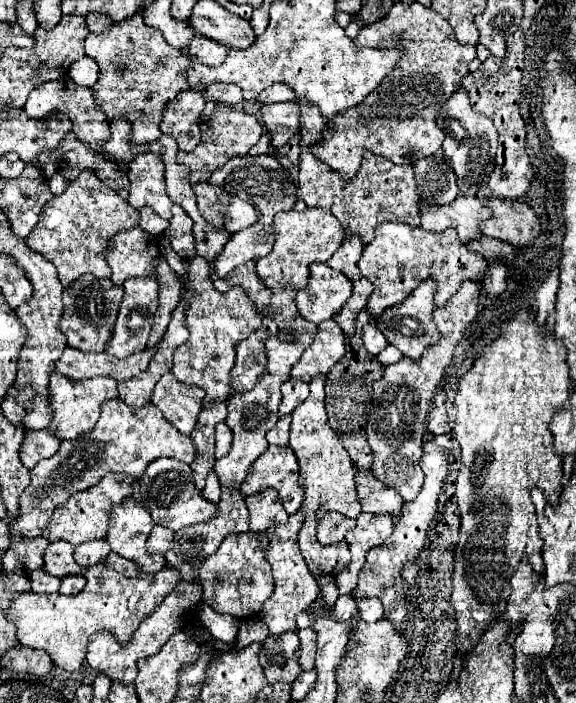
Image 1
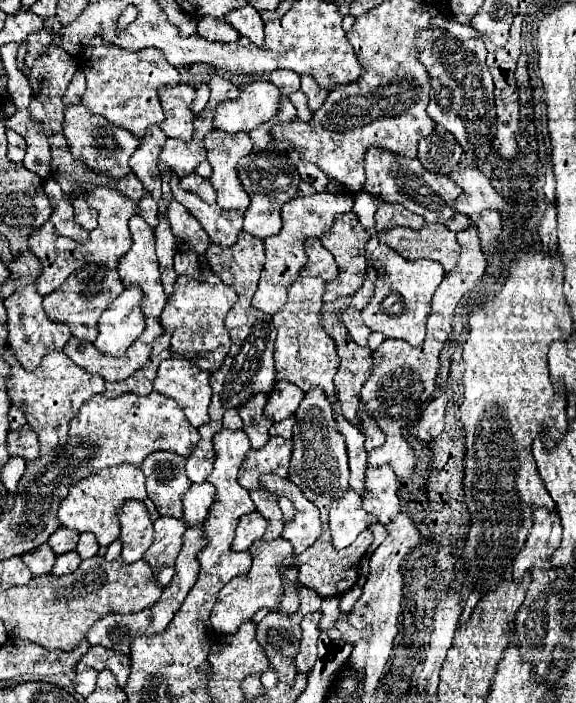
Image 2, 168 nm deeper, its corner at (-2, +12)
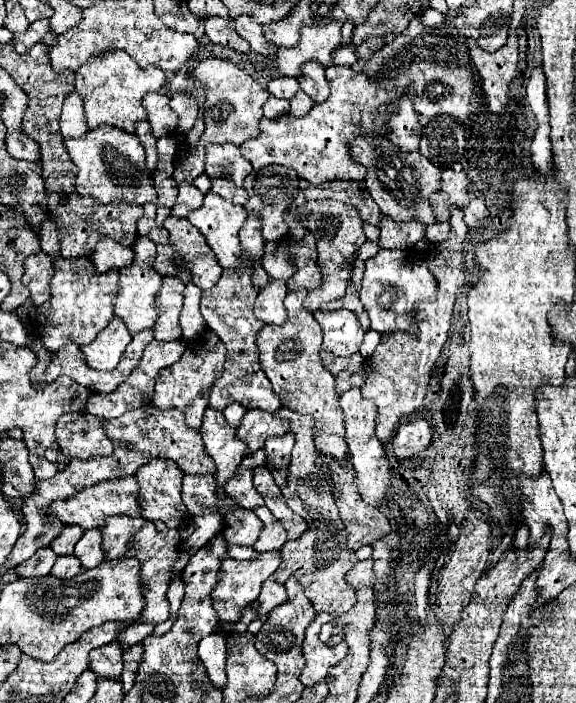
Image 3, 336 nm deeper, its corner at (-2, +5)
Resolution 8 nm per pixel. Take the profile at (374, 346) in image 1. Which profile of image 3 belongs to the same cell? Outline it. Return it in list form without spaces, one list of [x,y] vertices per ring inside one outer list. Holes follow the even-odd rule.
[[[337,309],[329,313],[315,311],[317,323],[323,329],[323,347],[335,355],[353,355],[363,343],[365,329],[361,327],[357,315],[349,309]]]

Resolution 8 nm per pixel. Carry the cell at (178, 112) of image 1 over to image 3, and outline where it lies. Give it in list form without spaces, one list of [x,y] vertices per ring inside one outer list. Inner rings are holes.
[[[151,93],[143,97],[143,105],[147,109],[147,121],[151,123],[153,135],[157,139],[161,137],[171,137],[177,131],[179,117],[177,113],[169,107],[169,97],[165,93]]]

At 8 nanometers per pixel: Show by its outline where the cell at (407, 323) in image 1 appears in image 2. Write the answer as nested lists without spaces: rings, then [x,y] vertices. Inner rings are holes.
[[[377,232],[371,234],[365,248],[367,262],[377,270],[377,282],[371,302],[361,310],[363,322],[387,338],[407,340],[411,346],[421,346],[425,340],[425,320],[431,312],[431,296],[441,284],[445,270],[435,260],[405,260],[387,244],[381,244]]]

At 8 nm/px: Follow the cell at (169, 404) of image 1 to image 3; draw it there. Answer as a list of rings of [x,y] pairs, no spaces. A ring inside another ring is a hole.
[[[207,329],[197,341],[187,343],[187,351],[183,353],[183,357],[177,363],[159,371],[151,403],[155,403],[157,407],[163,407],[163,409],[175,407],[175,409],[183,411],[187,425],[193,429],[199,429],[201,421],[203,421],[203,413],[209,403],[211,383],[223,373],[223,363],[225,363],[225,347],[217,339],[217,335]]]

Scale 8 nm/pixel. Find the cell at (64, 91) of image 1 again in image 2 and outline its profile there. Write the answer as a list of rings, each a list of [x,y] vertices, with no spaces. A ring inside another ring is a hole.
[[[77,104],[77,106],[69,106],[65,110],[63,134],[65,134],[67,144],[71,148],[71,156],[75,160],[83,162],[93,172],[107,174],[115,180],[121,180],[127,174],[131,174],[129,158],[135,152],[135,148],[139,148],[139,144],[141,144],[141,140],[133,132],[115,130],[115,126],[111,122],[107,122],[103,116],[95,116],[91,112],[87,112],[87,108],[83,104]]]

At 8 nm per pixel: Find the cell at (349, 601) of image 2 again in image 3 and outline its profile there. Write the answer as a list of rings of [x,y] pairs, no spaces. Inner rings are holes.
[[[321,613],[307,627],[305,641],[303,641],[303,657],[305,657],[307,663],[305,663],[305,667],[299,675],[303,685],[315,685],[317,681],[325,679],[329,667],[337,665],[348,653],[346,643],[339,643],[335,647],[327,647],[325,643],[319,641],[322,625],[334,618],[327,613]]]

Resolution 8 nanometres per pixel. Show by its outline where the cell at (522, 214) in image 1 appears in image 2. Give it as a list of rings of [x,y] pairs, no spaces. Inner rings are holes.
[[[463,168],[455,176],[455,184],[461,188],[459,200],[455,200],[455,212],[475,216],[481,210],[507,210],[509,204],[491,188],[487,176],[473,168]]]

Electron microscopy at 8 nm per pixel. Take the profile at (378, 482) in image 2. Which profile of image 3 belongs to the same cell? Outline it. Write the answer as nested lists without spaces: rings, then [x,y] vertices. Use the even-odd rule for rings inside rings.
[[[349,389],[339,397],[339,405],[345,413],[345,439],[351,453],[351,463],[355,469],[355,481],[359,487],[359,495],[367,505],[379,507],[385,501],[389,483],[391,483],[391,467],[385,457],[385,449],[375,437],[375,403],[361,397],[361,389]]]

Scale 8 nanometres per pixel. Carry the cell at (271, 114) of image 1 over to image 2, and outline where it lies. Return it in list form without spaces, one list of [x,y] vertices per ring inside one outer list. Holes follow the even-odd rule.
[[[267,80],[245,82],[237,100],[217,104],[213,126],[223,132],[251,132],[279,112],[279,98],[279,88]]]

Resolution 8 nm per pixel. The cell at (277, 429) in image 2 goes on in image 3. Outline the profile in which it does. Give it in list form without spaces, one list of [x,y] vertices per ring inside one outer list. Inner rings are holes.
[[[285,433],[283,437],[271,437],[265,443],[265,453],[267,453],[267,459],[269,459],[269,467],[267,469],[271,471],[271,475],[275,477],[275,483],[279,487],[283,487],[283,483],[287,479],[285,471],[287,471],[289,459],[291,459],[293,443],[295,443],[293,433]]]

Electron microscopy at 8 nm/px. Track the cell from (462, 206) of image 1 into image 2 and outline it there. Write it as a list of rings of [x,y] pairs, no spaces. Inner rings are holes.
[[[369,148],[365,156],[365,172],[365,192],[369,192],[375,198],[379,196],[381,200],[391,204],[403,204],[409,212],[423,216],[425,222],[447,222],[455,214],[453,202],[459,194],[459,186],[449,176],[427,172],[419,158],[403,158],[383,148]]]

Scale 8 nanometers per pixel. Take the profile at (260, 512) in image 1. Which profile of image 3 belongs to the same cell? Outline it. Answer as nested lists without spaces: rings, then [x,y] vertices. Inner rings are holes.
[[[255,507],[253,513],[263,521],[263,531],[257,539],[257,543],[253,545],[255,551],[259,553],[267,553],[267,551],[279,551],[285,543],[285,531],[283,525],[275,519],[275,515],[267,509],[267,507]]]

